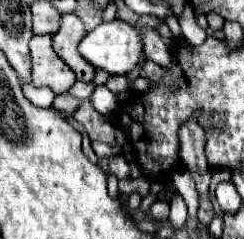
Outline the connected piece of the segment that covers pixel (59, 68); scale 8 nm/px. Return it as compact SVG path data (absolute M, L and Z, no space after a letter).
M51 34L31 38L29 48L33 58L33 84L49 86L55 94L67 92L75 82L75 72L53 50Z

